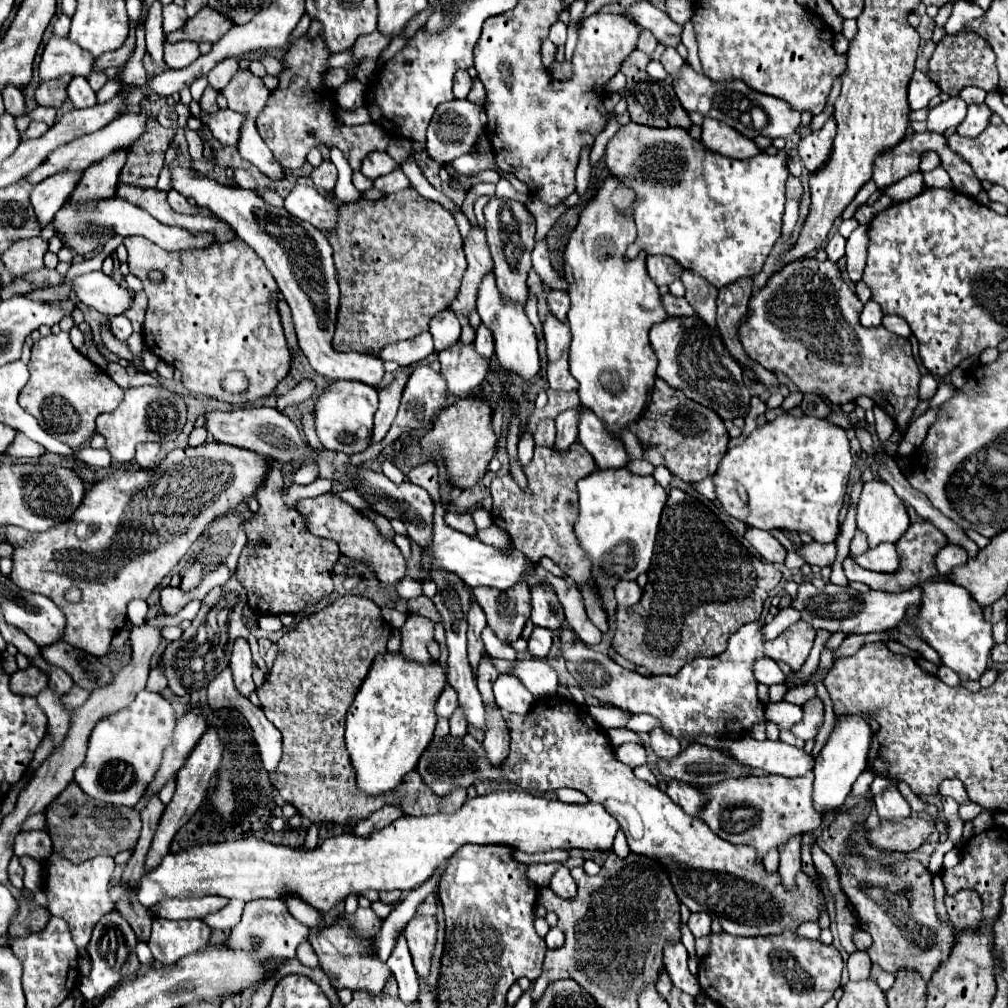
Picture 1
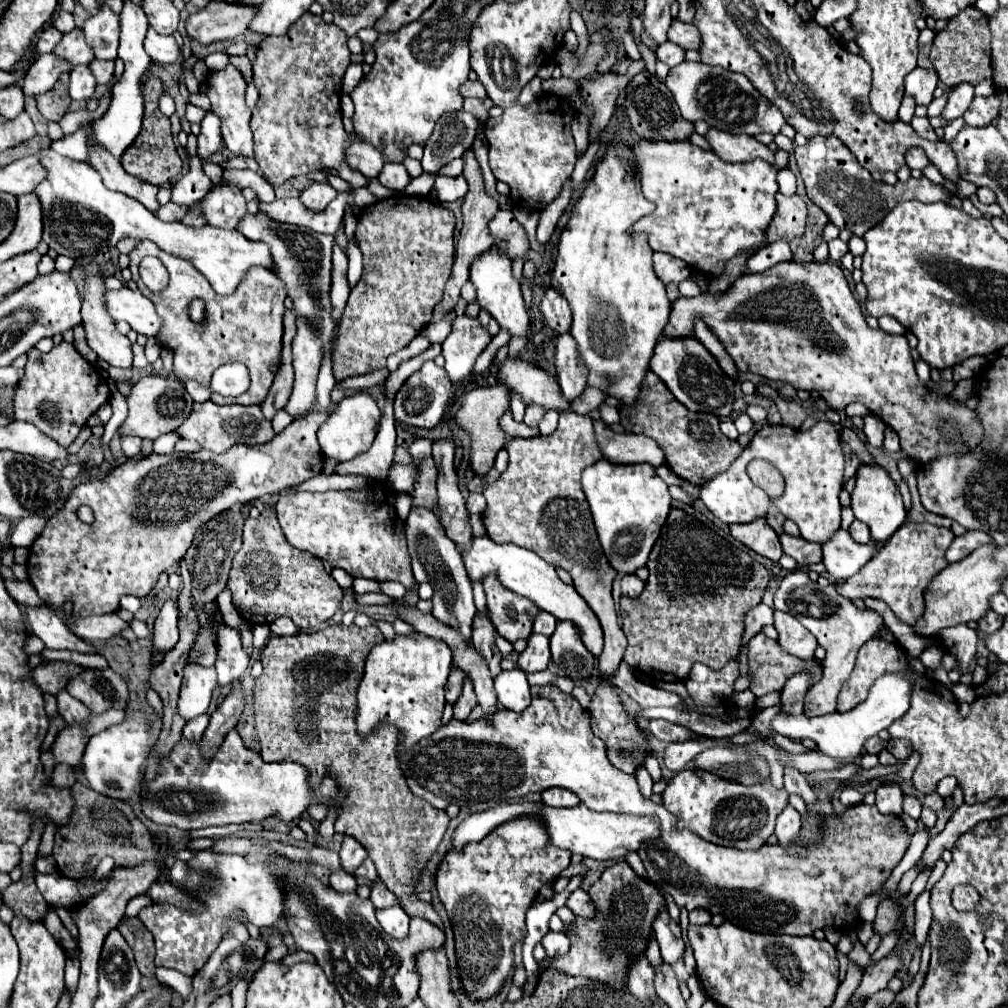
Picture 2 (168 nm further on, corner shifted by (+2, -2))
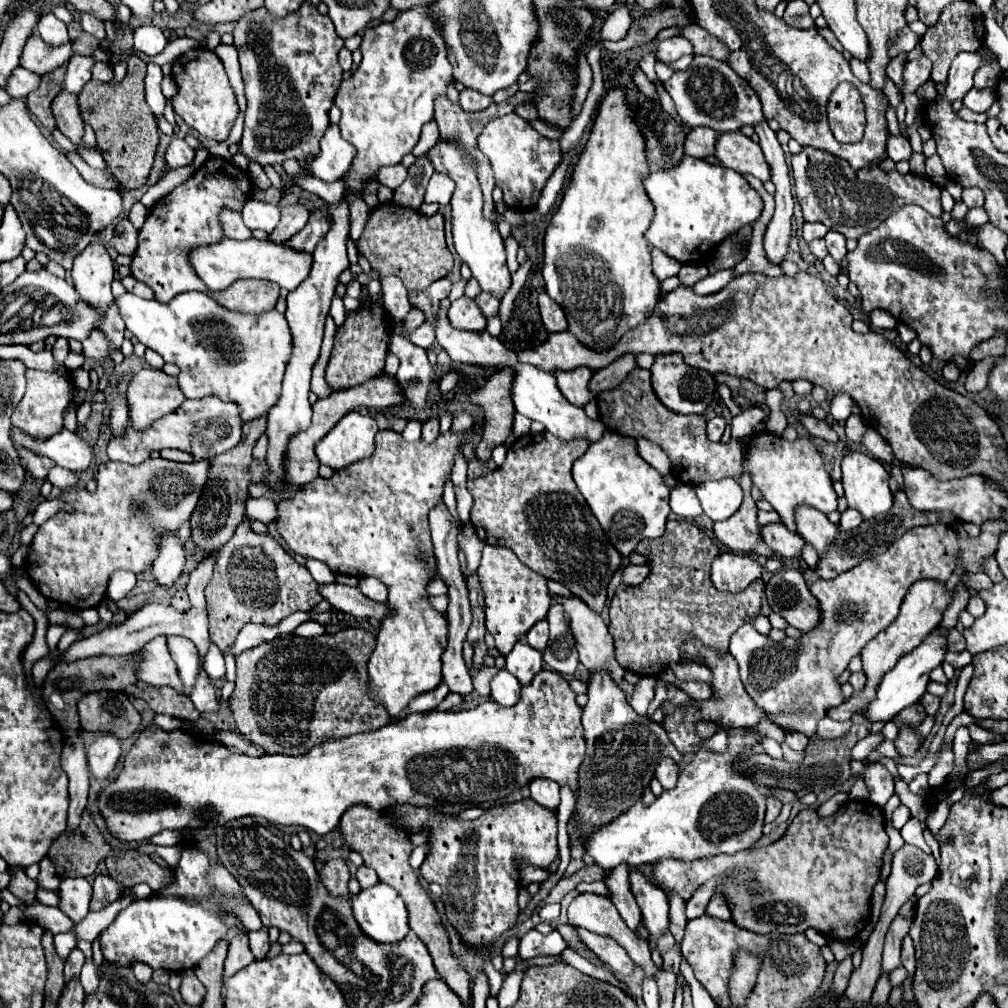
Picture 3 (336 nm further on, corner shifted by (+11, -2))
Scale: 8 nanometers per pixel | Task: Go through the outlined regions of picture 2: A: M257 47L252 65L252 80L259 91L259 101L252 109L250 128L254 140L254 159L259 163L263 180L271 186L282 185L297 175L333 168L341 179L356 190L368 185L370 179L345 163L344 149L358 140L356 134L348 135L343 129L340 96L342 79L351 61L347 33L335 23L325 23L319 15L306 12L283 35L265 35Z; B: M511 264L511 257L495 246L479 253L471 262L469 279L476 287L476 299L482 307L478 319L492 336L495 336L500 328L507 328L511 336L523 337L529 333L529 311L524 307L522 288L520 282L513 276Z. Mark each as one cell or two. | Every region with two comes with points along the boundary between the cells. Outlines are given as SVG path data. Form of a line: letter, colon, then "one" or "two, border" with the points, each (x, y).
A: one
B: two, border (482, 309), (484, 308), (500, 327)

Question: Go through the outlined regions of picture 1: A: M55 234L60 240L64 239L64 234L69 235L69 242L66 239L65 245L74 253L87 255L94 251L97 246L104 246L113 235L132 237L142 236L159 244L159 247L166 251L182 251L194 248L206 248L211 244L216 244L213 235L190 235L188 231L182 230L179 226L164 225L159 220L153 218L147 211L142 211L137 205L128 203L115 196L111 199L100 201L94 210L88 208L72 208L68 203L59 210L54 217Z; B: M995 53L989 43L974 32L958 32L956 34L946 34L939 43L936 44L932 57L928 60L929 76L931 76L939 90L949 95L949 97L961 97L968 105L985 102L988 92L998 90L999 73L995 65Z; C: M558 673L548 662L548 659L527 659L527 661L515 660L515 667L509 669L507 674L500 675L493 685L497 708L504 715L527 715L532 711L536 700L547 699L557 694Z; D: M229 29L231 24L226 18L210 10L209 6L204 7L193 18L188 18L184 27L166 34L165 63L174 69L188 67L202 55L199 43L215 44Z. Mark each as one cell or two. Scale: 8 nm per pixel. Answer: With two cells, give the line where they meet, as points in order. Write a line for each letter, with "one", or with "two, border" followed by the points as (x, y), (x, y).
A: one
B: two, border (987, 92), (980, 86), (969, 85), (965, 86), (959, 94)
C: two, border (505, 674), (515, 677), (535, 700)
D: two, border (165, 43), (191, 40), (198, 44)

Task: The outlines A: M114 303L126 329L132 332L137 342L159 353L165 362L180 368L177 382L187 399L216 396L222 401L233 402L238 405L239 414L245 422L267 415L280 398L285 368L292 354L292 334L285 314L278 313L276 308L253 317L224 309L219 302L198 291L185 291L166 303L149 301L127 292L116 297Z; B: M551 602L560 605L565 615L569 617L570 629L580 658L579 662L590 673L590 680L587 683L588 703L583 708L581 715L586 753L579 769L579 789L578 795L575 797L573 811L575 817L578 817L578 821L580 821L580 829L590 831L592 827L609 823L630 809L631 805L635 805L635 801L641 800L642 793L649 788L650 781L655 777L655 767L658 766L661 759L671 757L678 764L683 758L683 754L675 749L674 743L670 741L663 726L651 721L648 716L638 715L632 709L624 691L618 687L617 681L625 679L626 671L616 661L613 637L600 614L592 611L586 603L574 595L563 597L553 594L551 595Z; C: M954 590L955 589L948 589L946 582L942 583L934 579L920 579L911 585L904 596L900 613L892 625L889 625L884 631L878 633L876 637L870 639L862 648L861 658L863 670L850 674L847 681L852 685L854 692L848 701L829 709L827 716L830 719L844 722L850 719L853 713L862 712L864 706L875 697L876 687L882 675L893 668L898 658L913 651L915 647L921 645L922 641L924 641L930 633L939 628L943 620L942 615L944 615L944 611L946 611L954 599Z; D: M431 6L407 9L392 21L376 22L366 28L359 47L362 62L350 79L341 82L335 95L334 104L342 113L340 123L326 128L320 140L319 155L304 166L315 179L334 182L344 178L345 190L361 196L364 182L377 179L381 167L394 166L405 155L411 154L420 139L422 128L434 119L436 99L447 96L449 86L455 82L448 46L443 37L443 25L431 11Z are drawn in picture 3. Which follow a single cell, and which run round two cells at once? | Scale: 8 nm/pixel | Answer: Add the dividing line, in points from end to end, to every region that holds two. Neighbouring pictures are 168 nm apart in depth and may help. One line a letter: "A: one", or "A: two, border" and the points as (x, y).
A: one
B: two, border (589, 672), (594, 669), (605, 670), (616, 681)
C: two, border (863, 670), (866, 678), (865, 686), (853, 693)
D: two, border (338, 125), (341, 135), (355, 148), (356, 152), (352, 164), (343, 175), (344, 177)

